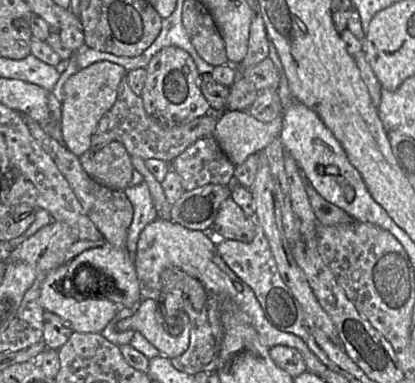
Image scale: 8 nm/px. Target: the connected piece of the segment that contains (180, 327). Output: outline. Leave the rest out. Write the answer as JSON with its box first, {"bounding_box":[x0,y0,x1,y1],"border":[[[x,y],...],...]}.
{"bounding_box":[116,298,191,359],"border":[[[148,298],[141,301],[133,316],[118,321],[116,330],[141,333],[160,354],[172,359],[188,349],[191,329],[187,314],[179,312],[175,318],[179,321],[167,326],[167,317],[162,313],[159,303]]]}

